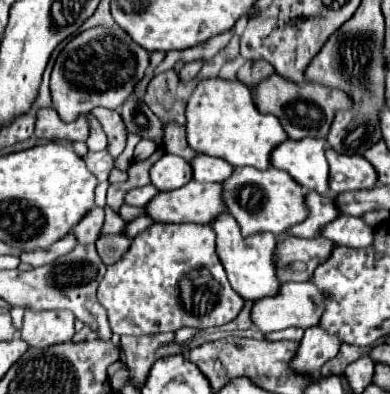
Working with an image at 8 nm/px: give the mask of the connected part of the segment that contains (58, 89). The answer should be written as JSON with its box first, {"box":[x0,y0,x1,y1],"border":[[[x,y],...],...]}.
{"box":[50,25,148,123],"border":[[[118,25],[110,29],[94,27],[82,31],[60,51],[56,59],[50,79],[54,109],[66,123],[78,119],[78,115],[88,113],[94,107],[118,109],[122,103],[126,103],[136,83],[144,77],[148,63],[148,51],[138,47]]]}

